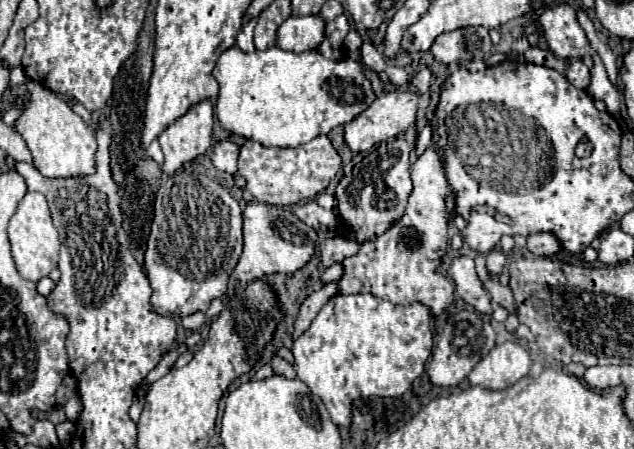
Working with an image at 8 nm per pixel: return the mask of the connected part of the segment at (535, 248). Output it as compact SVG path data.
M536 232L536 234L528 236L526 248L536 256L552 256L552 254L560 252L562 246L552 232Z

